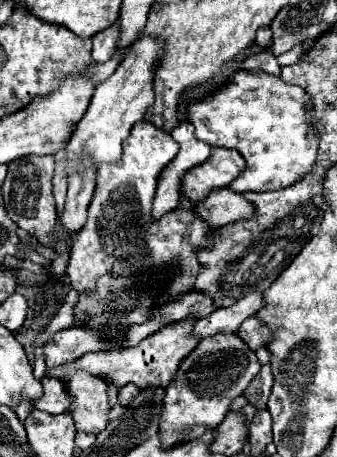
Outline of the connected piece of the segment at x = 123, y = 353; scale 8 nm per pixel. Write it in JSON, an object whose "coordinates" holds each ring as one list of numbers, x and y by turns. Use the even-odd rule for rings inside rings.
{"coordinates":[[189,316,185,320,179,320,179,322,173,322,173,324,161,328,159,332,147,336,145,340,141,340,133,348,117,348,117,350,107,350,107,352,91,352,91,354,81,356,79,360,55,366,55,368,47,370,45,374,53,376,53,378,59,378,59,380,69,380,75,372,83,370,83,372,89,372,93,376,107,378,117,388,121,388,121,386,125,386,129,382,135,384,135,386,139,386,139,388,145,388,147,384,163,384,163,386,167,386,173,380,173,376,177,374,179,364,183,362,183,358,187,356,187,352,191,352,191,348,195,348,199,344,199,340,201,340,201,336,193,334,193,324,195,324,195,318]]}

